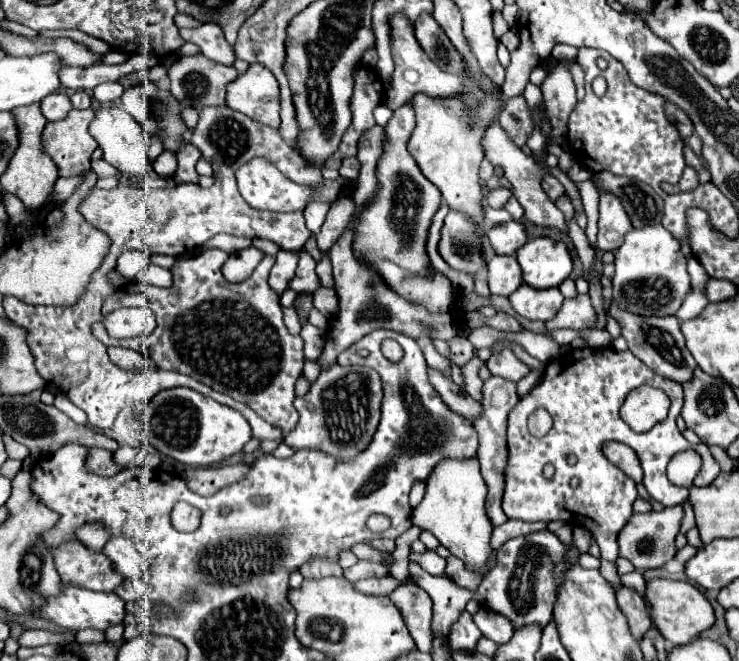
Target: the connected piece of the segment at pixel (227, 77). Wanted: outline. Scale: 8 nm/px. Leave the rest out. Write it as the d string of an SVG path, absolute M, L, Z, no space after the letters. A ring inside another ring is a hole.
M198 53L198 55L192 55L192 57L178 59L168 69L168 77L170 77L170 83L172 83L170 93L176 97L176 101L182 107L194 107L200 113L204 107L226 105L226 85L232 83L238 77L238 71L234 67L214 63L214 61L206 59L202 53Z

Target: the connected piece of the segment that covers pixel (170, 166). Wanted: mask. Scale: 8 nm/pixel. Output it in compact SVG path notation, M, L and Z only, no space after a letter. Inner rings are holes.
M164 149L164 151L158 155L158 159L154 161L152 167L154 167L154 171L156 171L160 177L164 177L164 179L172 177L174 171L176 171L176 157L174 157L174 153L172 153L170 149Z

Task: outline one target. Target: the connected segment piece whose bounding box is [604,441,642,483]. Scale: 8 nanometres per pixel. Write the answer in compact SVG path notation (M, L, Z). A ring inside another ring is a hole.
M621 442L604 443L604 455L616 465L620 467L630 479L634 479L636 483L642 481L642 469L640 469L640 461L636 457L636 451L628 445Z

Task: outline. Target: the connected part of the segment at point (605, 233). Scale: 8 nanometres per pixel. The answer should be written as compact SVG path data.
M600 193L600 219L598 219L598 251L616 251L624 235L632 229L624 207L610 193Z

